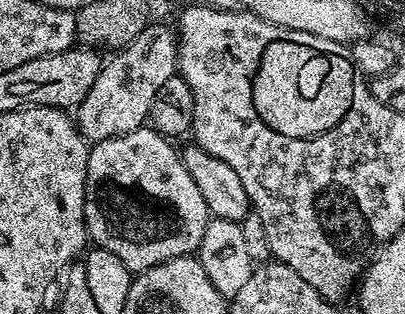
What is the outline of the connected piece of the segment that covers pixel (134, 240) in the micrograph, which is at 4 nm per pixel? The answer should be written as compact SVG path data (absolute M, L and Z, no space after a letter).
M148 125L140 126L138 130L132 130L123 136L115 136L90 145L89 159L87 160L87 180L85 181L85 232L94 247L119 256L119 260L123 260L123 264L127 264L130 272L149 270L152 266L158 266L172 258L187 258L196 255L197 249L201 246L203 240L203 232L211 221L207 200L203 200L203 195L199 193L199 187L195 184L195 180L191 180L191 172L187 172L178 147L173 146L176 145L170 139Z

